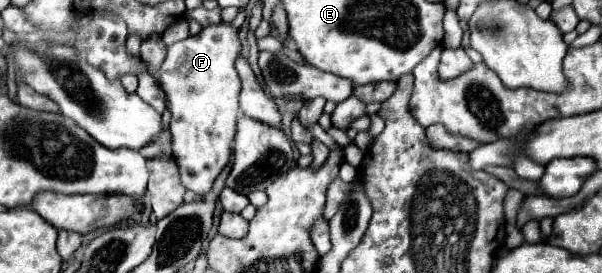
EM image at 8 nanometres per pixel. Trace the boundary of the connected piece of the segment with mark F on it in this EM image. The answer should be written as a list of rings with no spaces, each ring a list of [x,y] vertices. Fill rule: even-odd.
[[[217,23],[203,27],[199,35],[187,37],[179,43],[173,43],[167,47],[167,57],[163,61],[163,67],[159,71],[161,87],[167,93],[171,101],[171,145],[173,145],[173,157],[181,171],[181,183],[197,193],[199,197],[205,195],[205,191],[211,191],[215,177],[221,173],[221,169],[227,165],[231,157],[231,145],[235,137],[235,125],[239,117],[239,91],[241,81],[235,69],[235,61],[241,53],[241,41],[237,35],[237,29],[231,23]]]

